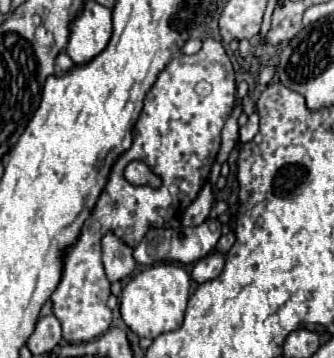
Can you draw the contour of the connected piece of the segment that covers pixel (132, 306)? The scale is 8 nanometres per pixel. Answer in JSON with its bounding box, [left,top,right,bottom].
[120,263,190,337]

